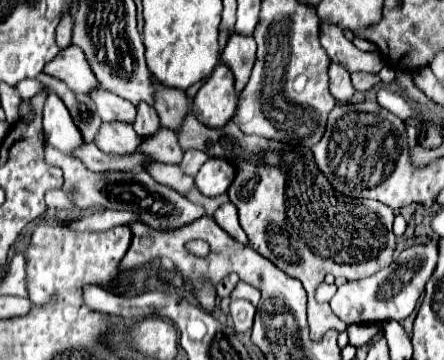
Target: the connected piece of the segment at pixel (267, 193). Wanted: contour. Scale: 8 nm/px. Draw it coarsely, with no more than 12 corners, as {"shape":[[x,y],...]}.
{"shape":[[214,130],[176,136],[238,166],[250,246],[308,292],[314,340],[344,322],[328,272],[390,266],[394,210],[334,190],[310,148]]}

